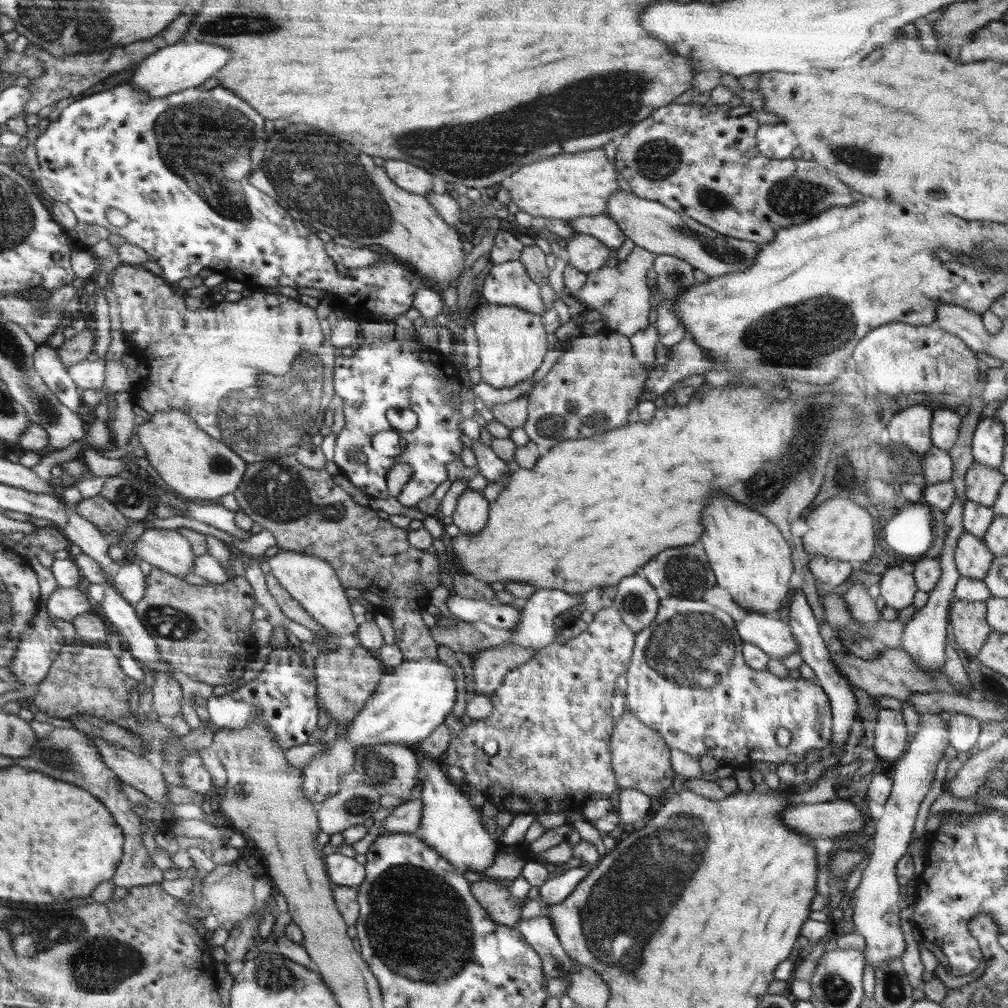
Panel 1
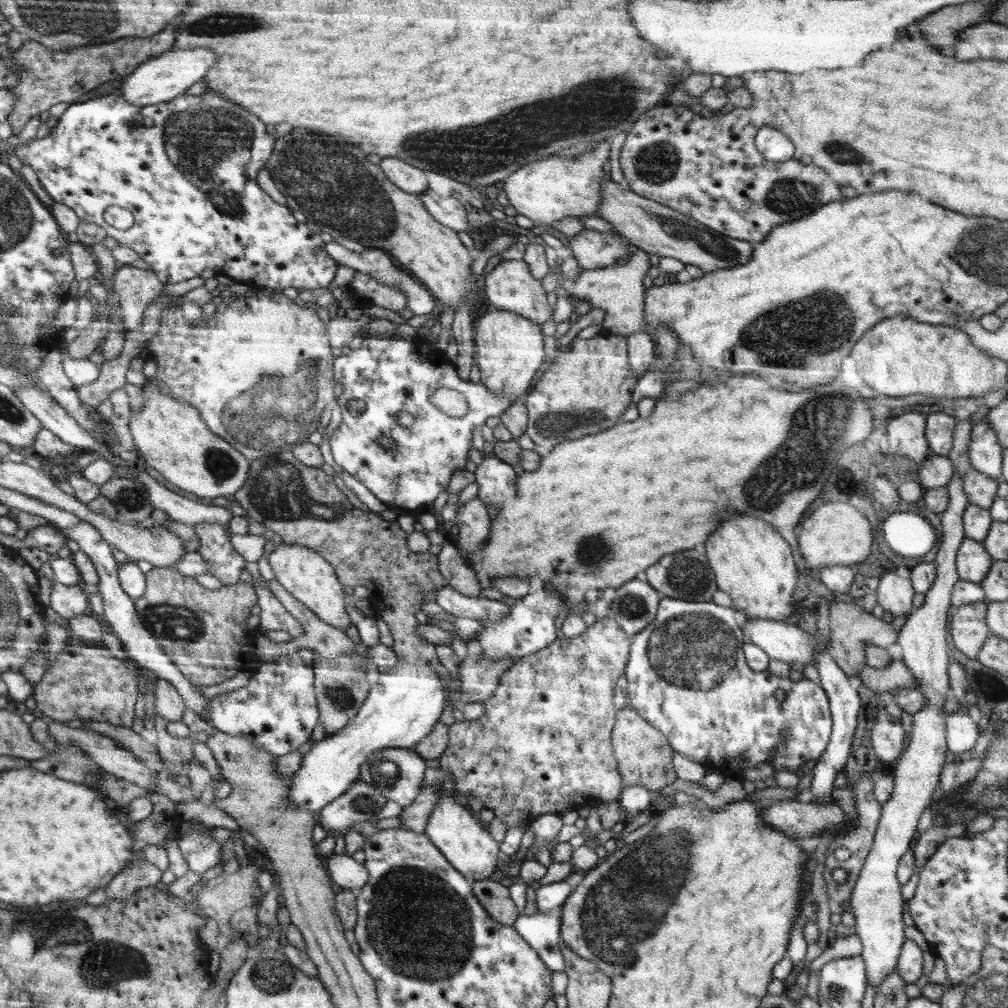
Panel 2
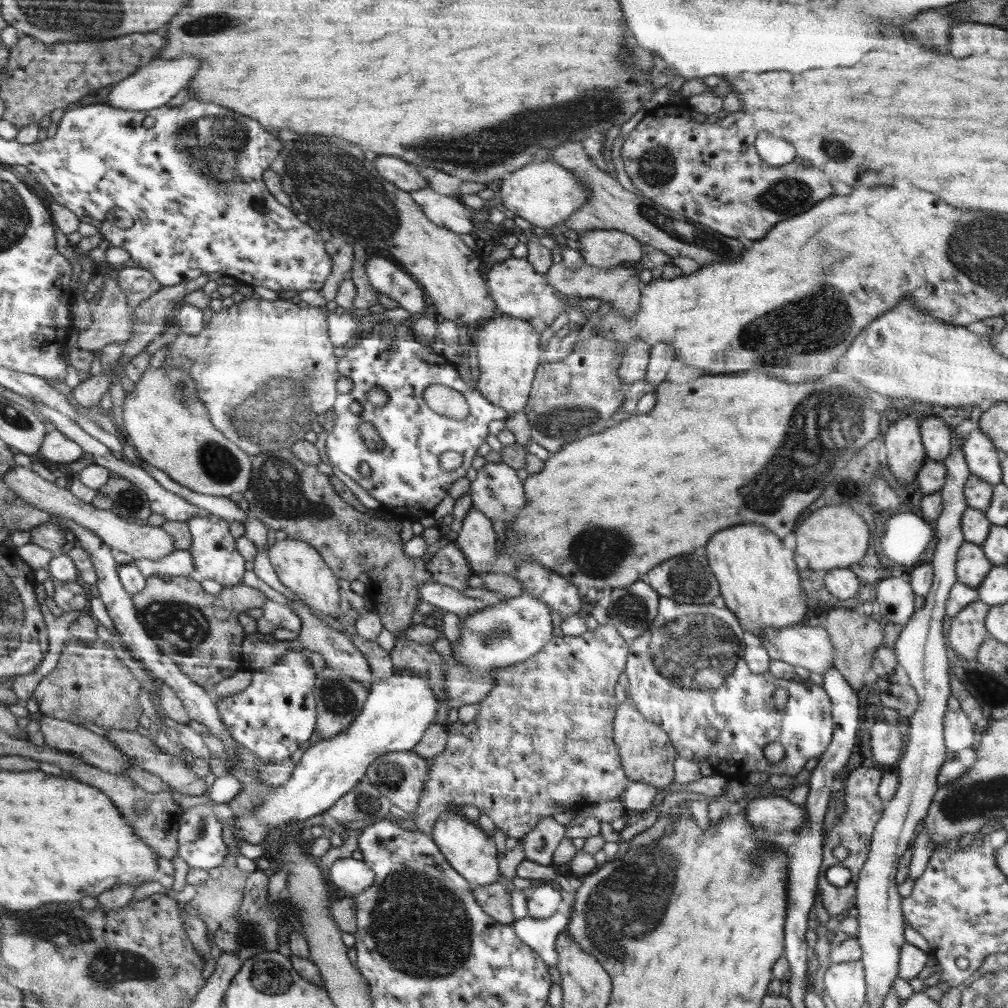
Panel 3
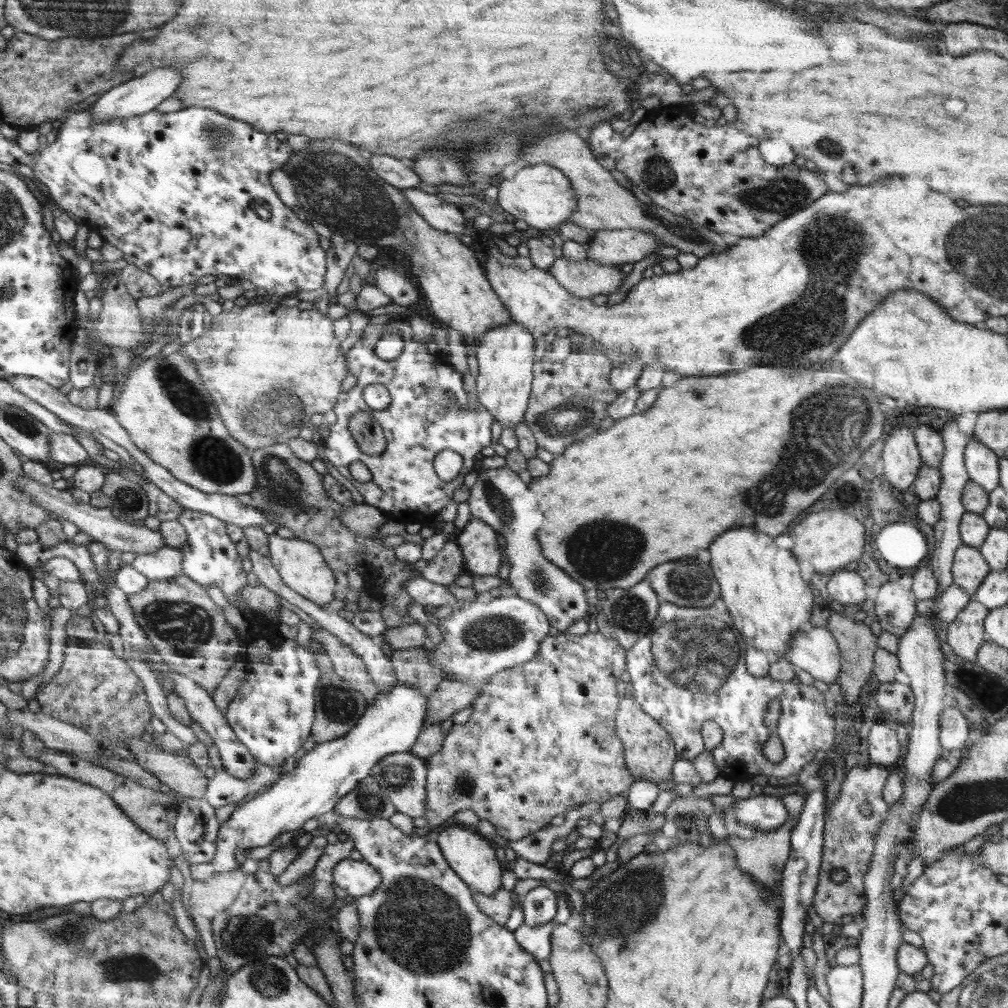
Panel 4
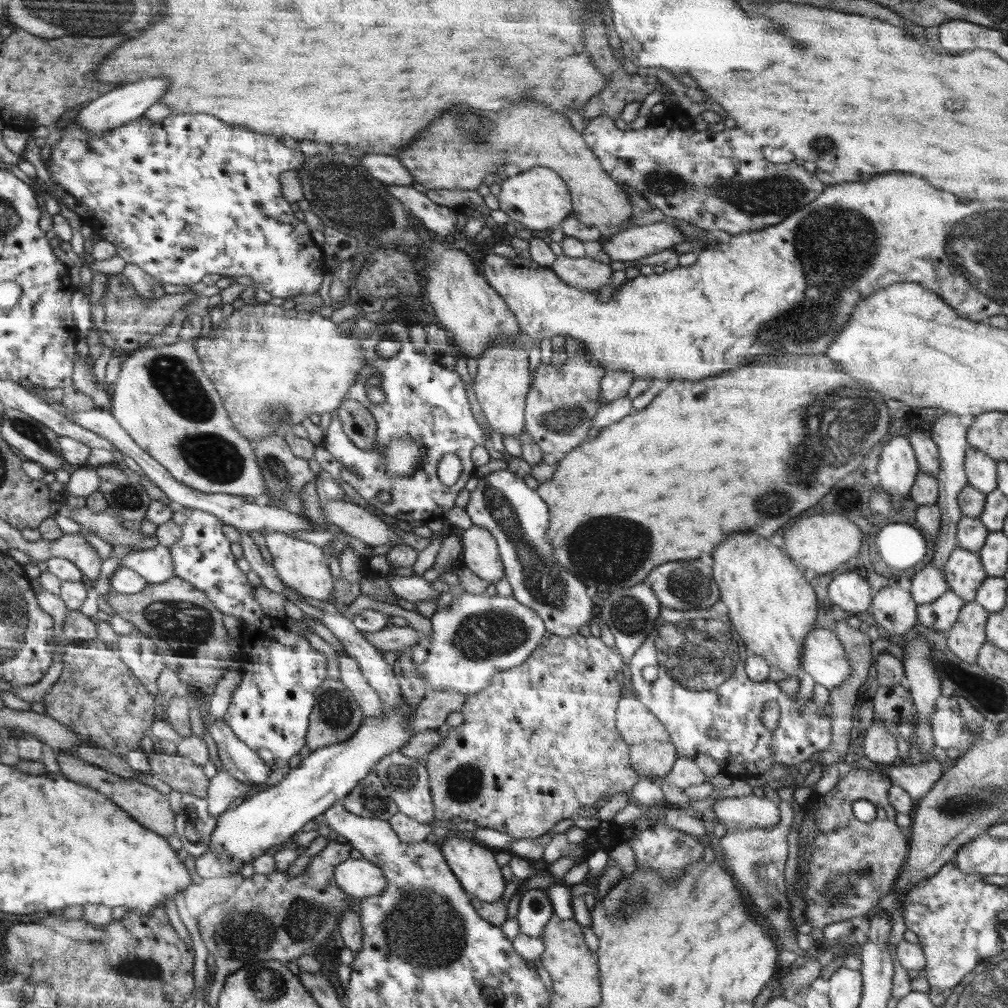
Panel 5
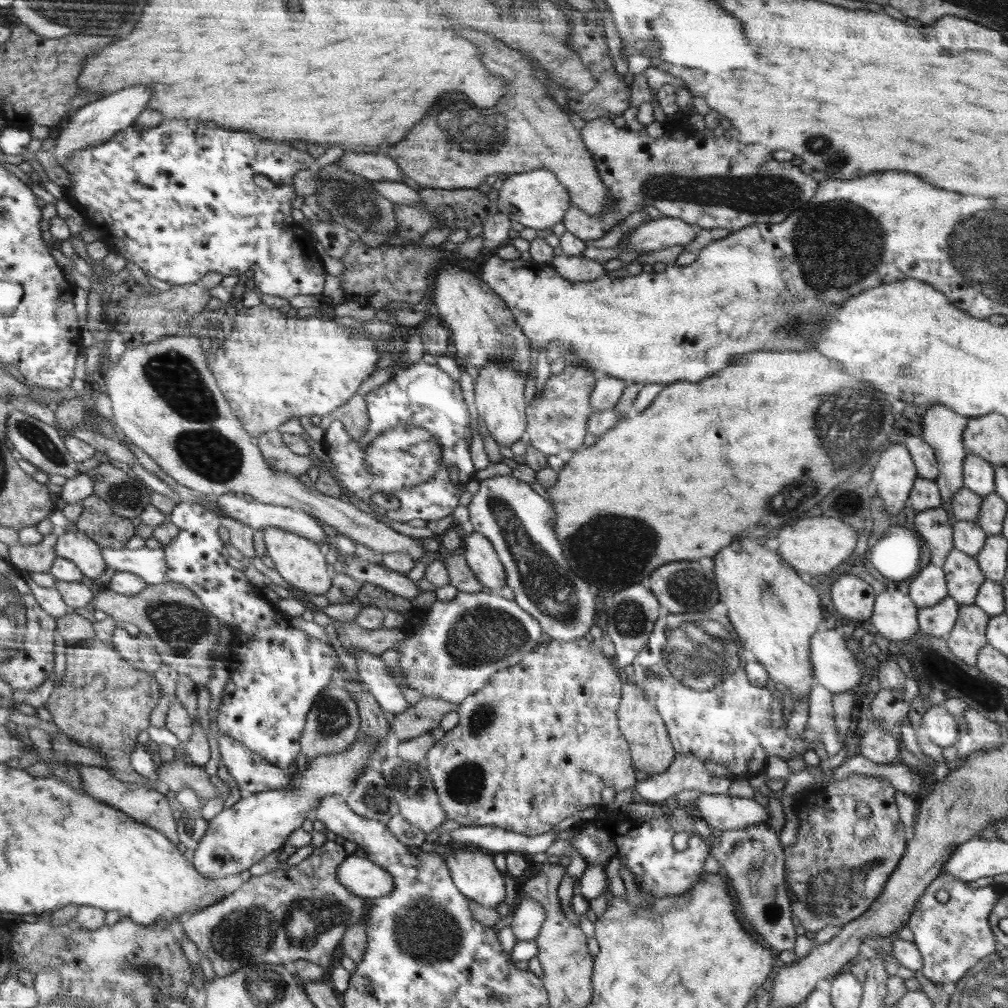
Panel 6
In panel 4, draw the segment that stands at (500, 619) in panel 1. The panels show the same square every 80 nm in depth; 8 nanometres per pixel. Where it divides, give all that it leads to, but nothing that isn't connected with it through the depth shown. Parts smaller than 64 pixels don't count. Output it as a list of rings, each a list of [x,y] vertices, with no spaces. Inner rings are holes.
[[[421,575],[415,576],[412,580],[407,580],[403,589],[413,598],[413,602],[416,602],[416,604],[432,605],[436,608],[449,604],[455,608],[462,603],[462,600],[456,599],[445,585],[430,582]]]

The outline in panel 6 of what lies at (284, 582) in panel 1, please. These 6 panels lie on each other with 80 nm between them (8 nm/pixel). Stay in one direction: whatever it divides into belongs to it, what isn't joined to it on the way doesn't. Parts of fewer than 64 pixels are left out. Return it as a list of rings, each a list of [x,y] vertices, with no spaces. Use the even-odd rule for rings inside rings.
[[[266,527],[261,530],[267,553],[274,562],[278,574],[290,585],[303,590],[307,594],[326,594],[330,588],[330,576],[326,570],[326,560],[318,548],[318,542],[308,540],[292,532],[280,528]]]

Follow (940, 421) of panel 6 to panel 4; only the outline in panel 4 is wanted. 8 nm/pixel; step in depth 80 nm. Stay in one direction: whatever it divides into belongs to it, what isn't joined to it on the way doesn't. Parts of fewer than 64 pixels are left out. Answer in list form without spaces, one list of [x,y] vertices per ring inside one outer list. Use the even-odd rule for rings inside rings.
[[[966,413],[963,416],[954,416],[950,422],[947,422],[942,429],[938,430],[942,435],[942,444],[944,444],[944,453],[942,461],[940,461],[939,471],[942,477],[942,482],[936,495],[936,499],[941,504],[940,520],[934,524],[934,552],[932,554],[929,565],[933,570],[934,576],[937,577],[938,588],[937,595],[934,595],[934,600],[938,600],[944,591],[953,585],[954,579],[951,573],[954,555],[956,549],[963,544],[959,527],[963,514],[967,511],[962,504],[962,493],[964,486],[969,481],[969,474],[965,466],[964,452],[973,436],[973,428],[975,425],[975,414]]]

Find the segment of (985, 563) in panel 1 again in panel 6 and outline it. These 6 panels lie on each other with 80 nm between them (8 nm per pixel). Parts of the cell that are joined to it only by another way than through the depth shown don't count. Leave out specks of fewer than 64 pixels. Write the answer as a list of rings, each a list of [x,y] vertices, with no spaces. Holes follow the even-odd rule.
[[[952,549],[946,557],[943,571],[948,594],[961,605],[974,605],[985,576],[980,570],[977,555]]]

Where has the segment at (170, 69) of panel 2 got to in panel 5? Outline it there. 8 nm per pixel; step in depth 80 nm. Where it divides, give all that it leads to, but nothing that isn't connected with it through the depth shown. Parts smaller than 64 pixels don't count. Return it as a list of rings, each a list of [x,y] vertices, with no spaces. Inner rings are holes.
[[[146,78],[146,80],[138,80],[134,84],[117,86],[114,90],[100,96],[100,98],[90,101],[86,107],[76,109],[73,112],[73,121],[85,128],[87,135],[91,137],[111,131],[111,128],[132,123],[133,120],[140,119],[153,104],[157,103],[156,100],[160,100],[166,94],[168,84],[170,84],[168,78]]]

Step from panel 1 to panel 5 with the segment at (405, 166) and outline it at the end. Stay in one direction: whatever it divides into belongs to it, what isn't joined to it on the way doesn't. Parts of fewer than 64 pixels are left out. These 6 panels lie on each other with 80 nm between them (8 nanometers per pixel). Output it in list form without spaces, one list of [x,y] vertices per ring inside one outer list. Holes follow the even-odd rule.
[[[366,154],[362,156],[361,165],[366,172],[380,180],[384,185],[412,186],[415,180],[409,170],[404,168],[403,162],[395,155]]]

